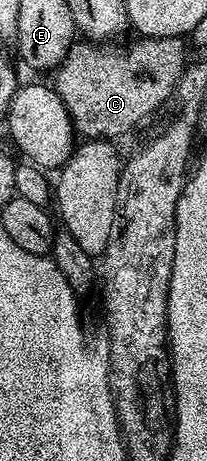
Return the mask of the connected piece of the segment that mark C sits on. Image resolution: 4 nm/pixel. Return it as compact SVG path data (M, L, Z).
M138 36L137 41L129 41L126 45L117 45L121 43L94 43L88 39L81 39L74 43L67 51L67 55L61 60L61 64L52 70L53 81L51 80L51 88L59 95L59 99L63 99L63 103L67 107L69 117L73 120L73 128L82 138L85 139L118 139L124 133L129 133L144 117L149 117L165 100L170 100L177 87L177 80L185 72L187 58L185 58L185 41L180 37L143 37Z

